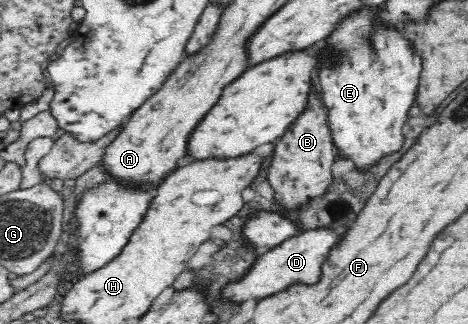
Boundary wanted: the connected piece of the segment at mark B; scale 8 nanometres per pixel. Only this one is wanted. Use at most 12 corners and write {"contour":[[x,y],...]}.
{"contour":[[314,84],[267,180],[285,211],[321,196],[337,156]]}

